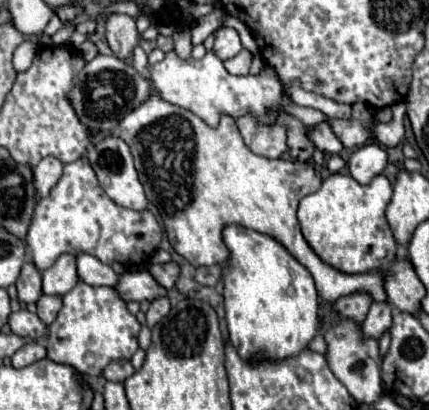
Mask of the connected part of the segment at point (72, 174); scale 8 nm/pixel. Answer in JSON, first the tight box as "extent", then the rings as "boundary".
{"extent":[26,157,162,269],"boundary":[[[86,157],[64,165],[60,181],[42,197],[34,209],[32,225],[26,235],[28,249],[36,267],[48,269],[62,253],[78,255],[84,251],[94,253],[102,263],[122,263],[140,265],[150,259],[150,255],[160,247],[162,227],[156,217],[146,211],[130,211],[116,205],[102,191],[90,163]]]}

